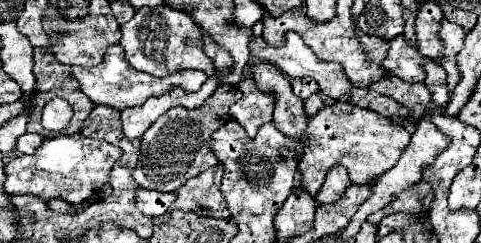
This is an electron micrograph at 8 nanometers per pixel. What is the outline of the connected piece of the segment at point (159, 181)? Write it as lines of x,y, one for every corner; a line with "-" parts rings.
218,86
200,108
186,110
184,106
178,106
162,114
142,136
138,164
134,170
134,180
138,186
156,192
174,192
190,178
216,166
218,158
214,158
214,152
210,150
210,138
220,126
222,116
228,116
230,106
240,98
242,92
238,86

